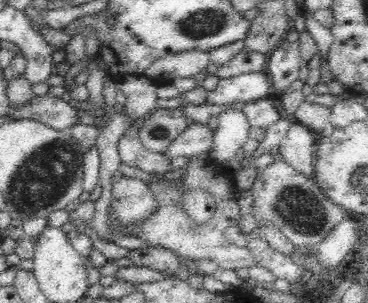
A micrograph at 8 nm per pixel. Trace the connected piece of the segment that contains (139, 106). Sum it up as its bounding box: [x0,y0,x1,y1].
[117,74,157,123]

